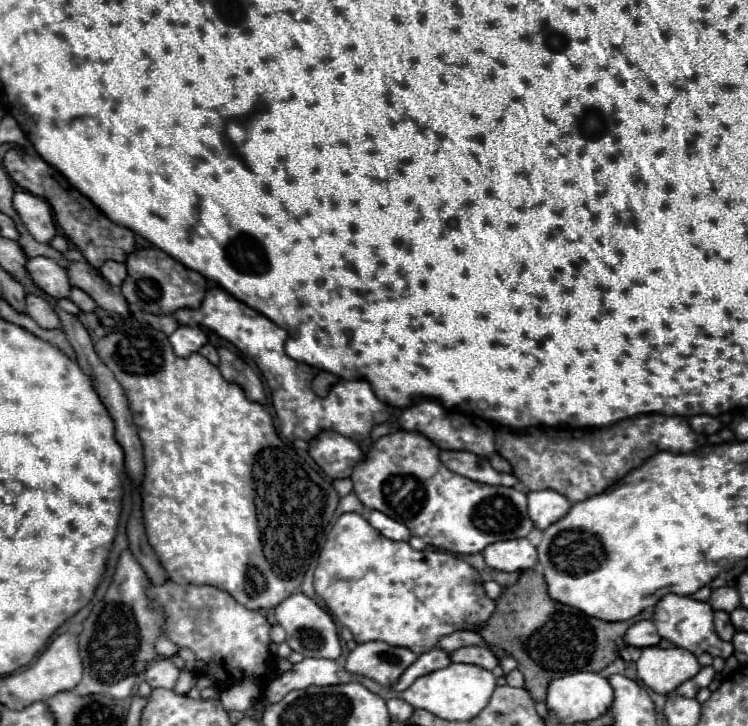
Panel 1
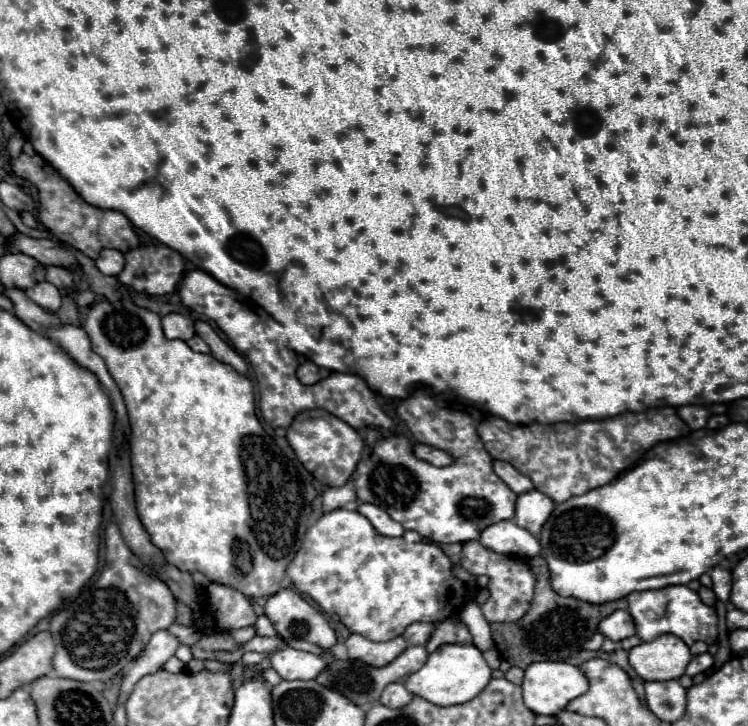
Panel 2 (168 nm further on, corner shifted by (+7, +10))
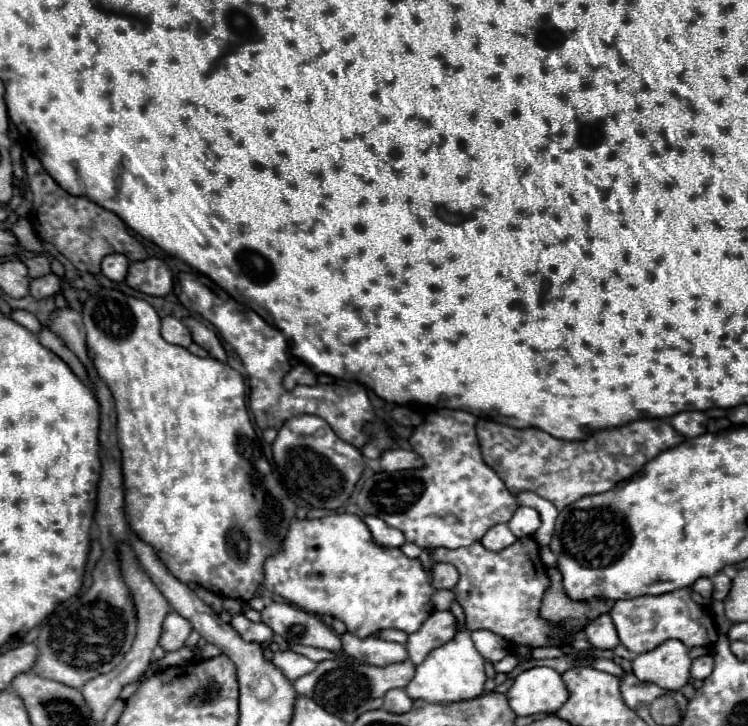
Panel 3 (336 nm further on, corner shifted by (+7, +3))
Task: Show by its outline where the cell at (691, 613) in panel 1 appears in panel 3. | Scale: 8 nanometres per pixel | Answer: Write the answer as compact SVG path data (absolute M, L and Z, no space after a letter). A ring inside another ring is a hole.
M688 588L674 590L660 596L640 596L632 600L618 600L614 608L610 610L610 616L614 620L614 626L618 630L622 644L634 654L654 650L656 646L660 646L664 640L670 640L670 638L684 642L688 648L694 648L694 646L710 648L718 640L718 632L710 612L690 598Z

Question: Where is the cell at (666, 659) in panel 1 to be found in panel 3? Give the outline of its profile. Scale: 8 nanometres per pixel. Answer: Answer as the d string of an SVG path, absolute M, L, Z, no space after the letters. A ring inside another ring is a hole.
M666 640L658 648L638 654L632 672L642 682L652 682L664 690L680 690L690 680L688 648L680 640Z

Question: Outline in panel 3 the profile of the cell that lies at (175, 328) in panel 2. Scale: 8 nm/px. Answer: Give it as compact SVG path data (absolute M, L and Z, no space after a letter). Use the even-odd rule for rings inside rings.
M174 316L162 318L162 338L170 344L178 344L184 348L188 348L192 344L192 336L190 336L188 328L182 324L182 320L178 320Z

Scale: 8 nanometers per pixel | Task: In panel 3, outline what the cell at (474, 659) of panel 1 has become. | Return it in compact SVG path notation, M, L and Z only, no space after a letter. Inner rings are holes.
M450 610L432 612L432 616L422 624L422 628L410 634L406 650L414 664L422 664L428 652L450 642L456 634L456 618Z

